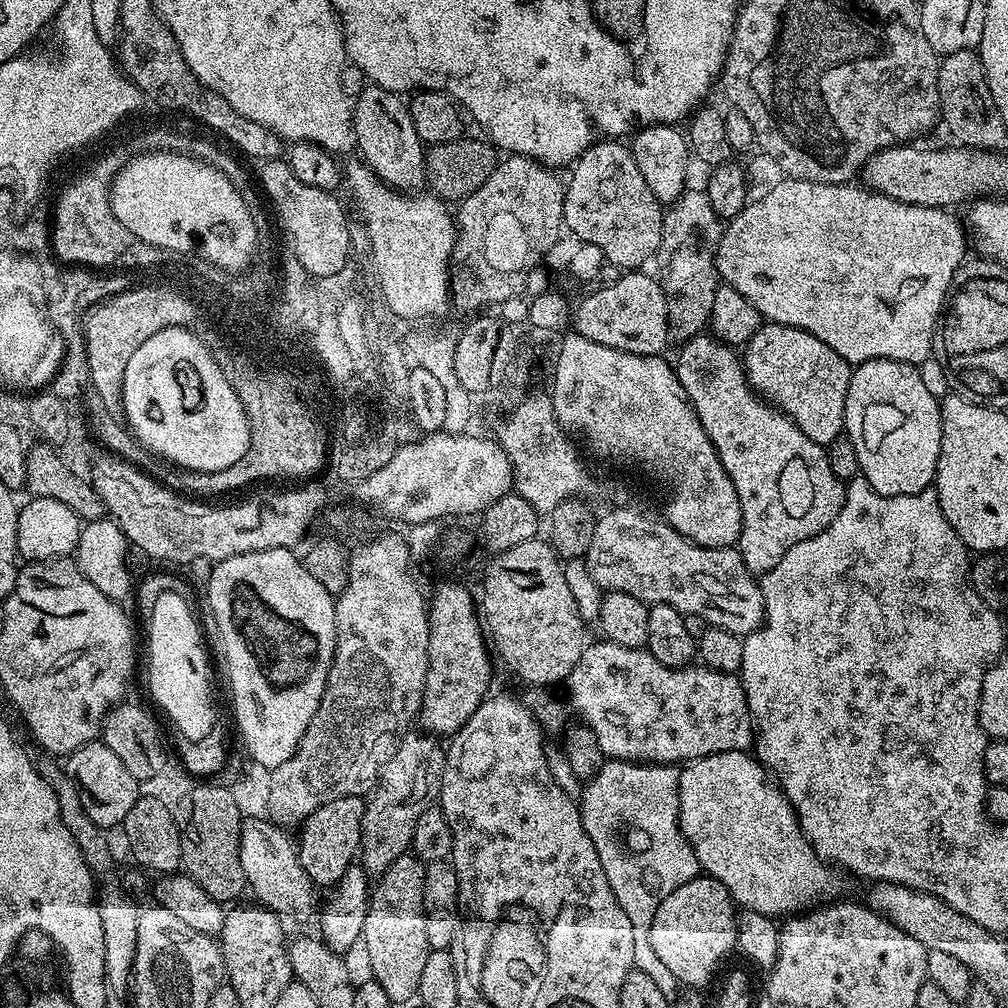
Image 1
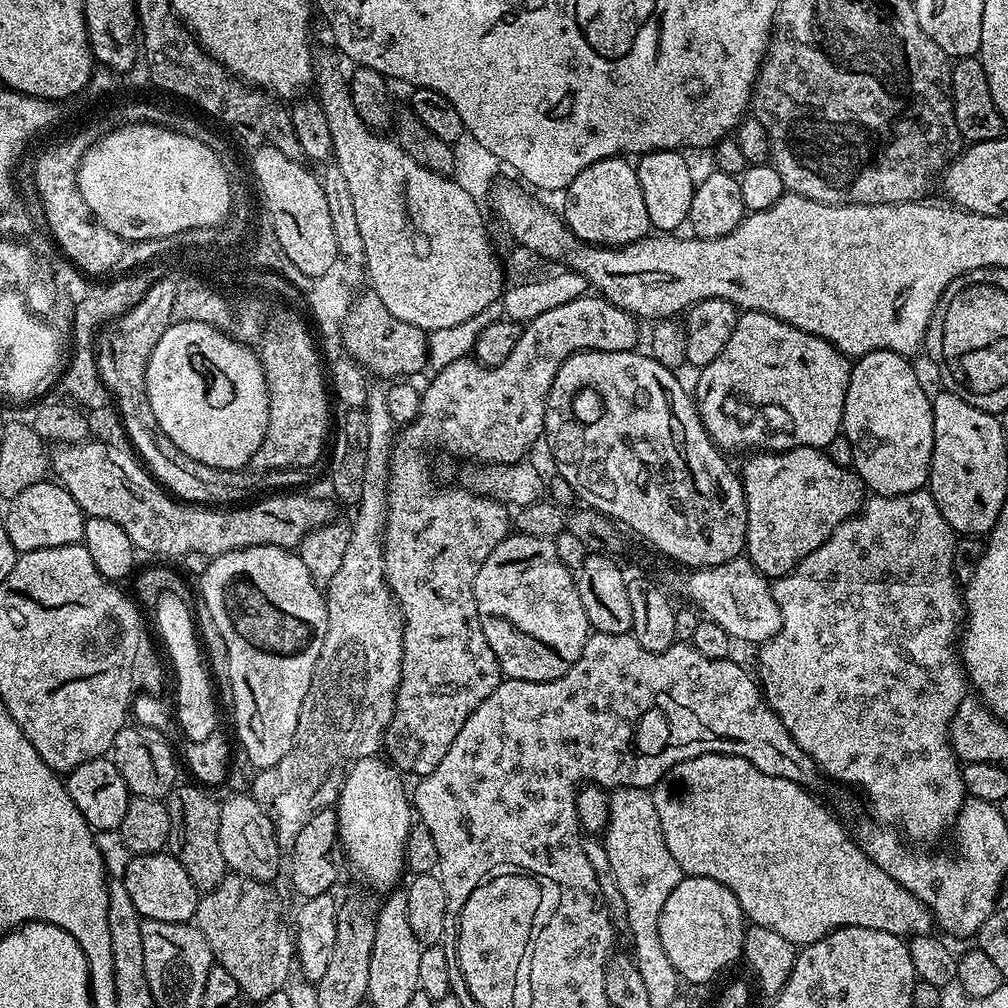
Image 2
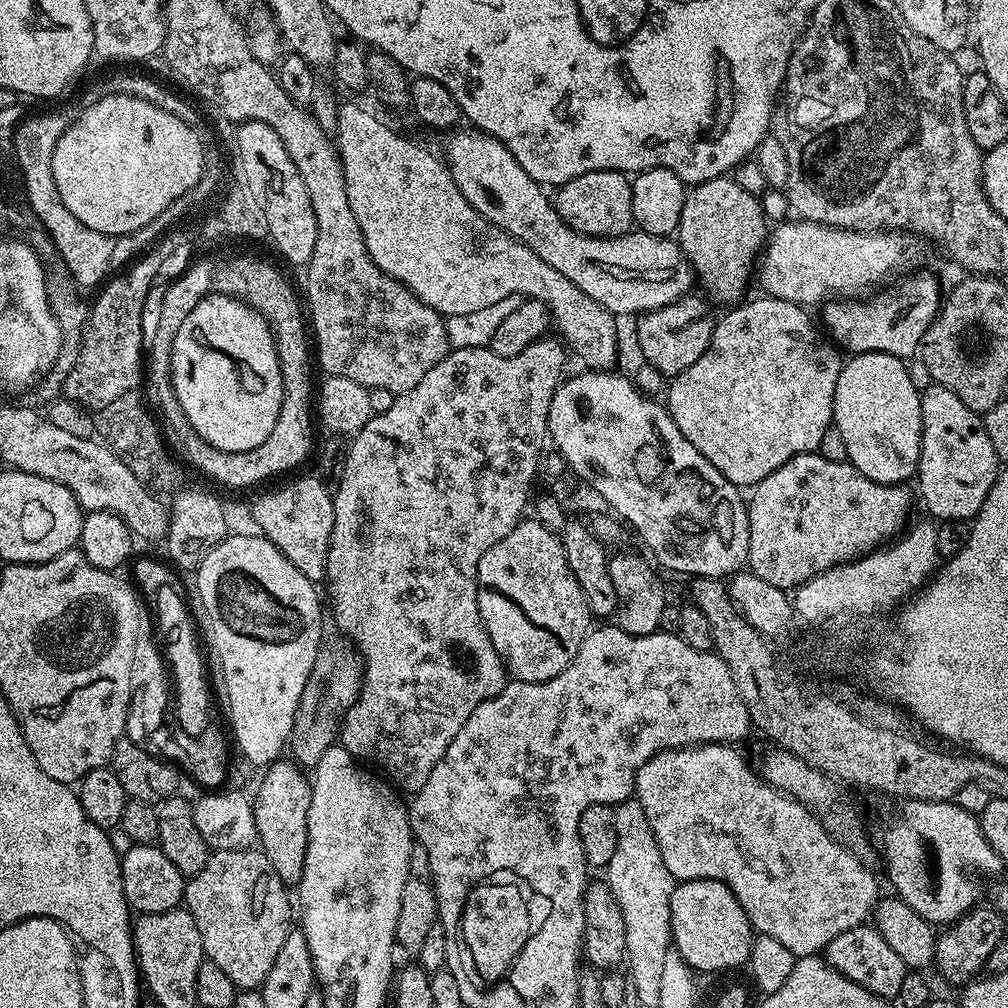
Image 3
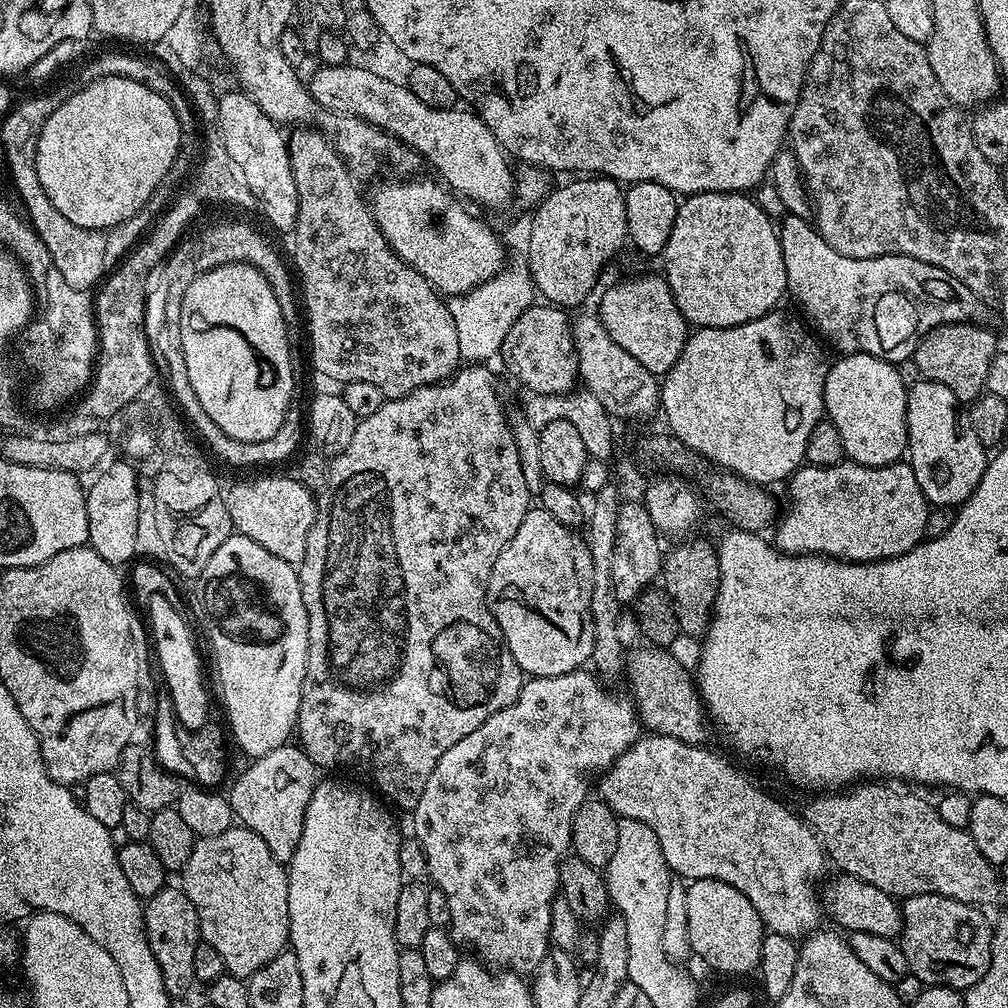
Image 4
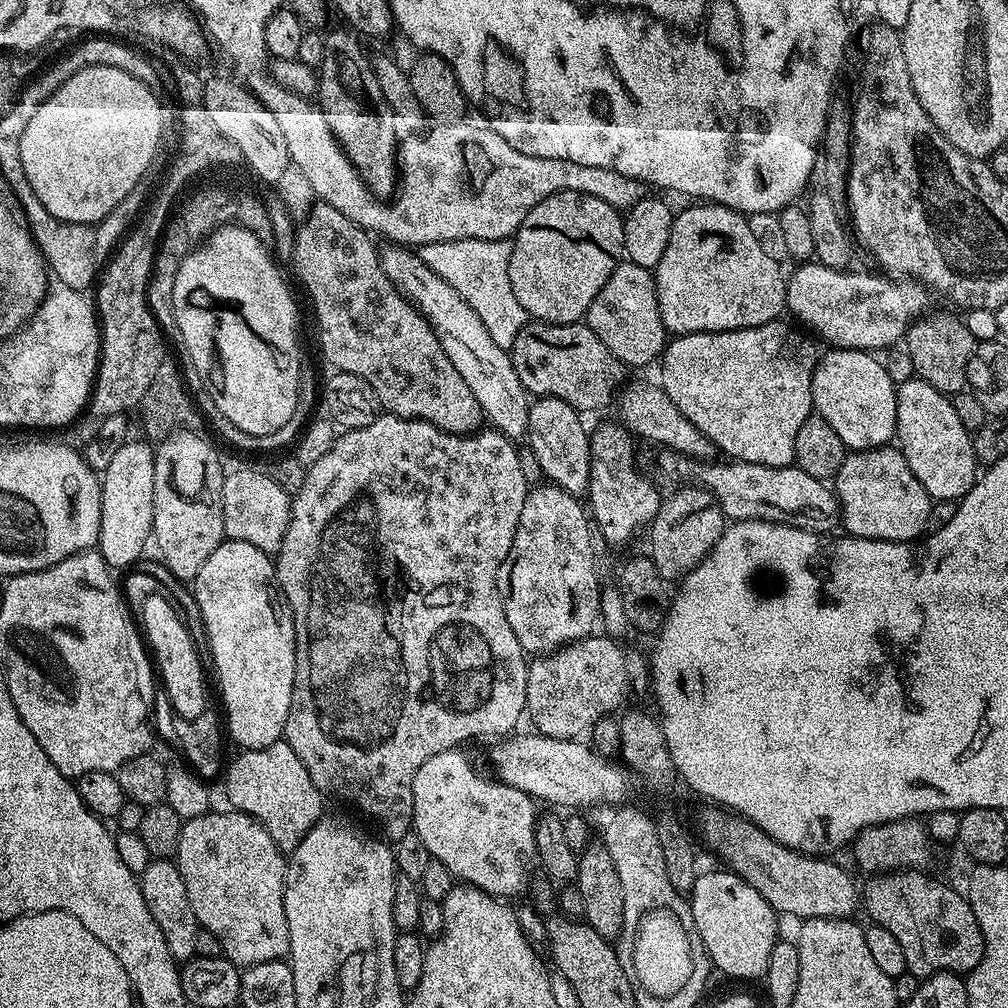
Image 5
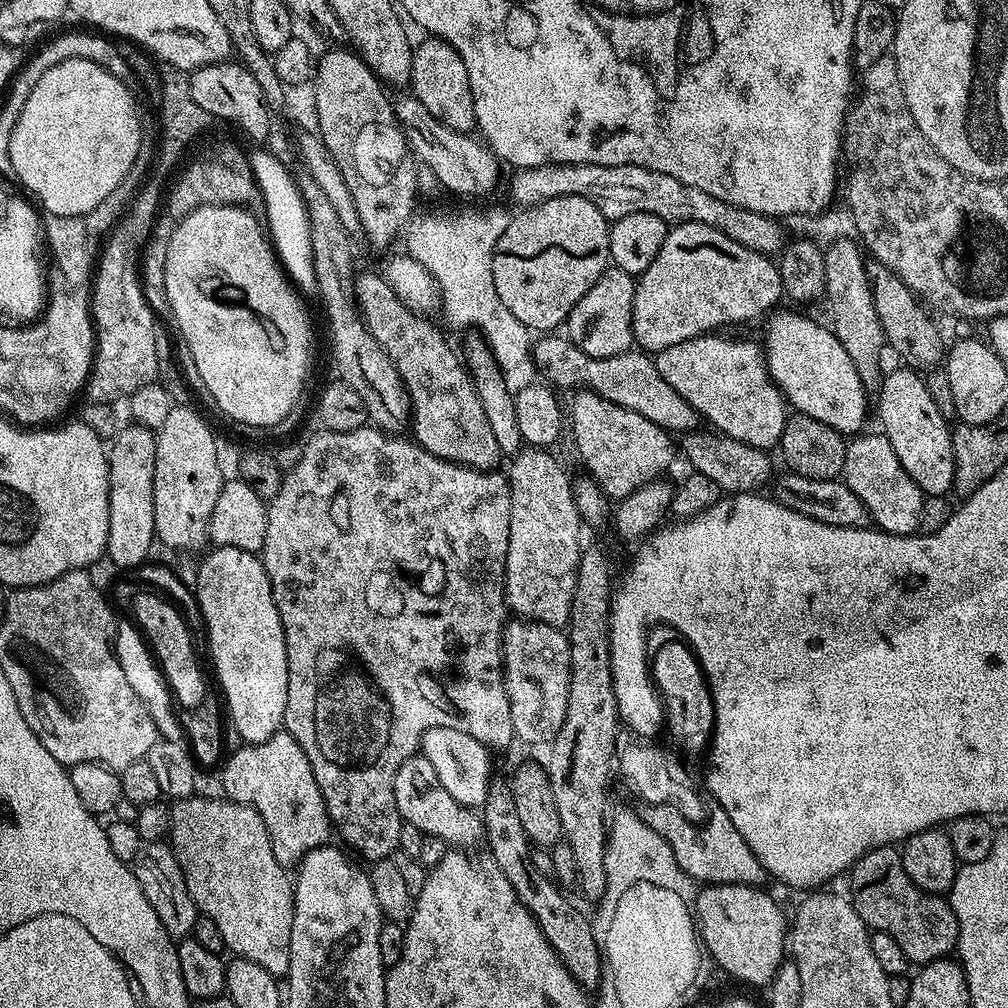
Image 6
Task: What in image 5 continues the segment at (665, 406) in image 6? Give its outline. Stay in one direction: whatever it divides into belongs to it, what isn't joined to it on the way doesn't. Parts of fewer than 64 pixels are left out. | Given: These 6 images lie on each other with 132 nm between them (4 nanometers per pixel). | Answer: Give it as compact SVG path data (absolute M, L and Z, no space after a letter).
M529 322L518 338L514 338L510 355L525 392L536 398L562 398L562 402L584 414L602 407L611 396L613 399L626 380L626 365L602 346L602 338L598 338L598 334L594 334L584 322Z

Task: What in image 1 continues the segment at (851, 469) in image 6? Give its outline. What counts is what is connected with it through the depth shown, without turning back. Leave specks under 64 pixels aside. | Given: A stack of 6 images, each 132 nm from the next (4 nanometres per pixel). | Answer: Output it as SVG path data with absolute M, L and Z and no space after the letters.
M711 334L691 336L679 345L680 357L674 369L682 390L688 396L705 434L716 448L717 456L737 490L741 503L741 532L738 551L742 562L753 574L774 570L782 562L782 554L806 538L814 538L834 518L844 505L845 481L834 476L825 445L814 442L802 434L800 427L779 408L765 402L748 383L744 366L735 347L722 344Z

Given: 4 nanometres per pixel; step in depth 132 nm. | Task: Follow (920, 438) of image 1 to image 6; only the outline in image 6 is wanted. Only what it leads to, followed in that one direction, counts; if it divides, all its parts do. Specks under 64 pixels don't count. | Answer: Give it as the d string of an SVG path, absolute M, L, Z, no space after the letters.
M773 311L767 317L768 325L762 339L764 361L768 363L772 381L797 413L817 419L841 434L859 433L868 416L868 408L870 412L870 392L864 387L862 378L858 378L850 354L846 354L831 327L824 325L823 328L818 321L800 312L780 311Z

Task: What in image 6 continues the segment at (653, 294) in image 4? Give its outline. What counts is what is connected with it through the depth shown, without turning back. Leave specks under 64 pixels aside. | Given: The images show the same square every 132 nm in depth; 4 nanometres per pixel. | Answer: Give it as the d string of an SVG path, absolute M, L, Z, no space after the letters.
M610 266L578 298L574 310L570 310L566 321L566 335L590 358L614 358L614 354L622 354L633 347L632 339L632 307L636 293L636 280L626 270Z

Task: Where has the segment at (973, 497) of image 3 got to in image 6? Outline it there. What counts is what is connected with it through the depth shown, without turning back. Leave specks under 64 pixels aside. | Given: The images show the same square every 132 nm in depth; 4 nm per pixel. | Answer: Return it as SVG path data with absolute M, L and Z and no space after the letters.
M907 366L894 370L880 381L874 408L880 411L882 435L894 446L902 470L914 478L925 496L948 496L953 491L954 452L952 450L952 428L949 421L934 406L925 377Z

